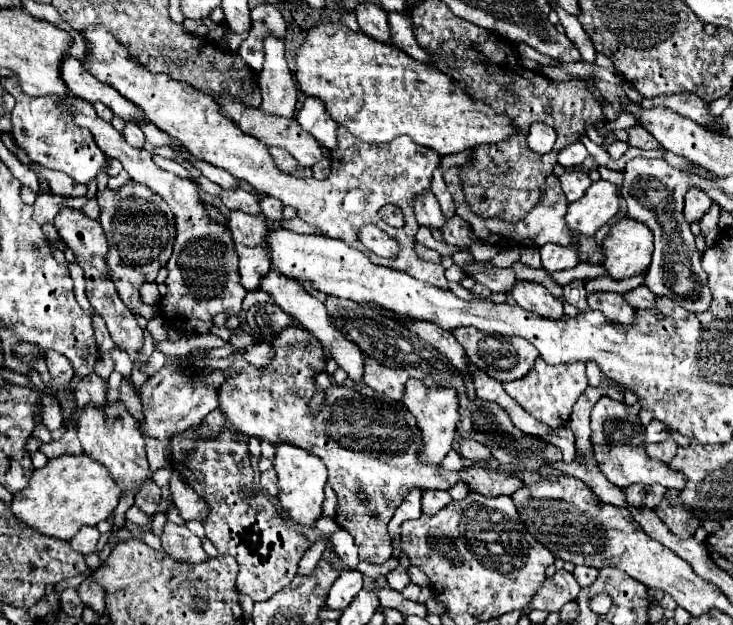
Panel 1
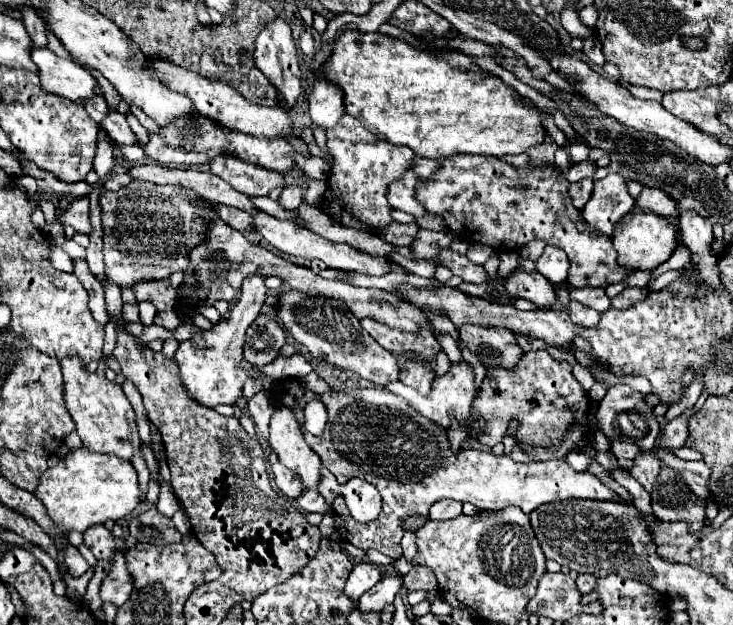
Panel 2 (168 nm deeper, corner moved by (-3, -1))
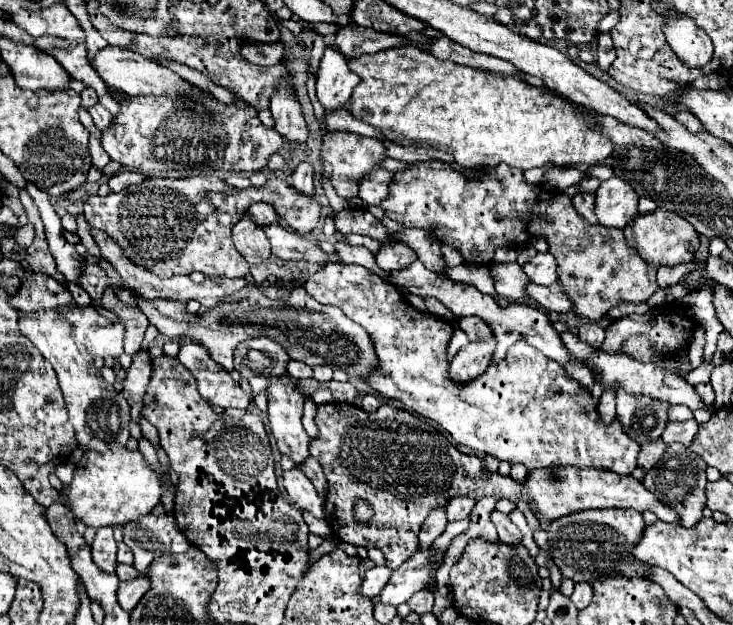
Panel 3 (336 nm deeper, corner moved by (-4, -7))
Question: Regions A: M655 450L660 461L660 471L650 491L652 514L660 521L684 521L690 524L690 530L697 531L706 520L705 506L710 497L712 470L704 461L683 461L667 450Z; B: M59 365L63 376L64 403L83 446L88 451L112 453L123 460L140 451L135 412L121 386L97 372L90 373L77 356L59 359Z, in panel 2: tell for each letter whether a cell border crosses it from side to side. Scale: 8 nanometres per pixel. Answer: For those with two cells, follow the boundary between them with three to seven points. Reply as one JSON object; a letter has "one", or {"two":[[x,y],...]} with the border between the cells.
{"A":{"two":[[660,464],[668,463],[689,488],[706,501]]},"B":"one"}

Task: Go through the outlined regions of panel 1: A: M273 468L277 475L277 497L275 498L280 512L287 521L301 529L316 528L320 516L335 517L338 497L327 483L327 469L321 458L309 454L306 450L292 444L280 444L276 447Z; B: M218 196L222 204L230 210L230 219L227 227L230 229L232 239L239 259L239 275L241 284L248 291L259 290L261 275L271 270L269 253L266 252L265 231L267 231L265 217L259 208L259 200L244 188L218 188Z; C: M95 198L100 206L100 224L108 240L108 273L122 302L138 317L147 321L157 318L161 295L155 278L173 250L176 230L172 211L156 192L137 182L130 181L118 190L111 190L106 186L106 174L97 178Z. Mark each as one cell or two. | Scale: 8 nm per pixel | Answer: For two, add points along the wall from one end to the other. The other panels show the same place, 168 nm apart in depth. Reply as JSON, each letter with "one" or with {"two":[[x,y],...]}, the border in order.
{"A":{"two":[[326,482],[320,506],[322,514]]},"B":{"two":[[230,210],[238,208],[246,212],[260,213],[262,215]]},"C":{"two":[[154,280],[146,281],[139,288],[139,294],[145,302],[157,306]]}}

